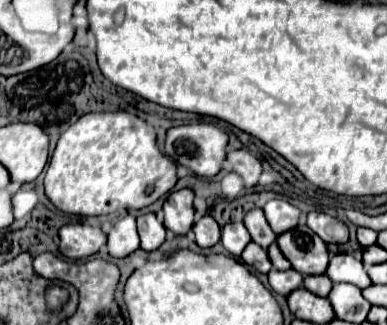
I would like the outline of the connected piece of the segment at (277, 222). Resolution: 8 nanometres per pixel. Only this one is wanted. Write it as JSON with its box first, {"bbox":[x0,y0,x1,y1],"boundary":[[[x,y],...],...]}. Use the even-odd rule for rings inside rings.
{"bbox":[263,199,301,235],"boundary":[[[273,199],[265,205],[263,209],[271,229],[281,235],[285,233],[287,229],[295,229],[295,225],[299,225],[299,217],[301,217],[301,211],[297,207],[293,207],[291,203],[283,201],[283,199]]]}

